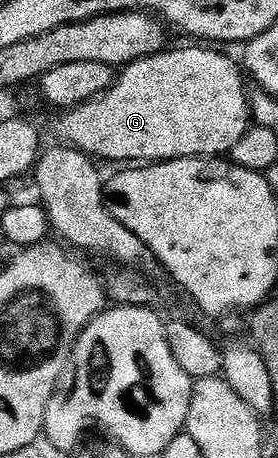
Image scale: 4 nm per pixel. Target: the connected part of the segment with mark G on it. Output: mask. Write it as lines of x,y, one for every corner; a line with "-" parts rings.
189,44
186,50
166,48
150,58
128,63
111,88
88,102
66,109
60,115
61,123
57,126
61,133
60,141
82,150
94,160
106,158
109,162
121,162
117,164
152,164
170,162
176,158
208,160
214,156
228,155
251,125
250,91
245,90
246,75
242,67
238,63
237,67
227,55
217,50
220,49

